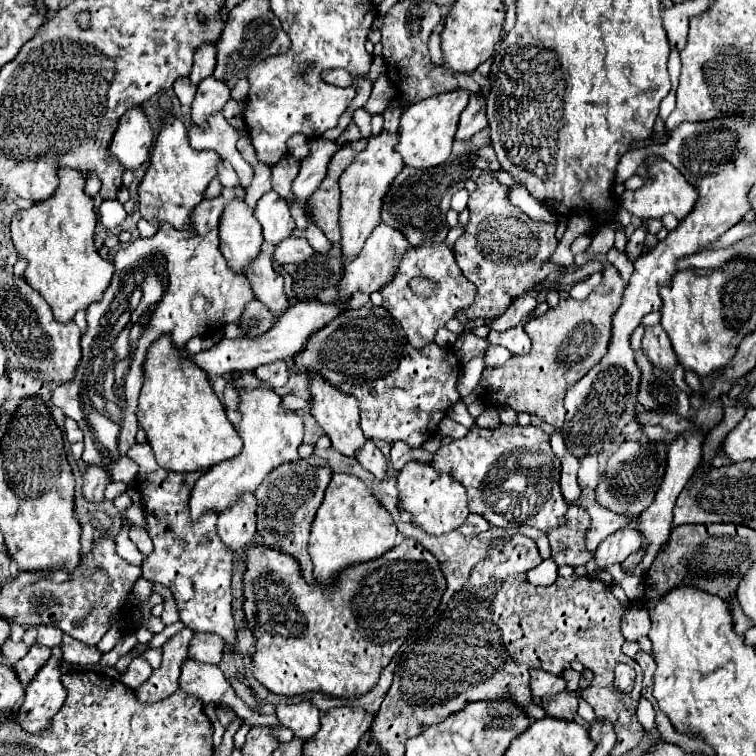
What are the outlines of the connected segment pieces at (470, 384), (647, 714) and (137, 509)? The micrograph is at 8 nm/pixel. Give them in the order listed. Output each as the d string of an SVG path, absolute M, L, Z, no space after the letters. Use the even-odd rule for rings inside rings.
M472 358L468 364L464 364L460 380L458 380L458 392L460 392L460 396L468 396L474 390L474 386L478 384L484 368L486 368L486 364L484 364L482 358Z
M640 698L636 715L646 734L648 734L648 738L650 738L650 744L656 744L656 738L654 738L654 730L656 730L654 710L652 710L652 704L650 704L646 698Z
M132 504L126 512L126 518L132 526L140 526L140 528L146 528L146 518L144 518L144 508L140 504Z

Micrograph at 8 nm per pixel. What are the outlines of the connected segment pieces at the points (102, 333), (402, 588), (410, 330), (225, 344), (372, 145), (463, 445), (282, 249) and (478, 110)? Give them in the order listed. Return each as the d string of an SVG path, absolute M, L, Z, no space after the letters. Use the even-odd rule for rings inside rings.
M224 188L220 196L212 200L202 200L192 214L194 232L182 232L172 226L160 226L158 234L152 238L138 238L126 248L120 248L114 256L114 276L104 292L104 298L98 304L92 304L86 310L88 332L82 334L82 362L76 370L76 376L70 384L54 388L52 404L60 406L62 412L76 420L84 432L84 456L82 460L90 466L100 466L108 474L110 482L124 482L132 486L136 482L136 464L126 462L126 452L136 444L136 406L138 394L144 382L144 358L152 342L160 336L170 336L172 344L182 352L186 342L194 336L208 334L222 328L224 324L240 324L244 306L252 302L254 292L246 278L232 272L226 266L222 252L218 250L218 232L220 232L220 214L224 206L234 198L244 200L244 188ZM146 278L156 278L162 286L160 300L152 304L140 304L142 286ZM136 320L148 320L140 324ZM130 330L136 338L130 340ZM128 332L128 350L114 352L112 344L120 334ZM96 410L120 424L118 448L116 452L106 450L92 432L88 422L88 412Z
M406 538L376 560L346 568L334 590L322 584L306 584L290 556L266 546L250 548L244 574L244 612L256 636L256 654L252 656L254 678L270 692L284 696L320 692L332 698L360 698L378 684L380 672L390 664L398 648L438 610L444 590L446 578L440 562L414 538Z
M424 242L406 250L396 276L380 290L380 294L384 298L384 308L402 324L406 338L414 348L424 348L426 344L430 344L436 336L436 330L442 328L450 318L454 318L458 308L466 308L476 302L476 286L472 286L472 282L456 266L452 248L446 242ZM416 276L432 278L434 282L438 282L438 290L430 298L418 298L408 286L408 282Z
M306 300L306 302L296 302L296 306L290 306L286 310L276 326L264 334L264 338L242 338L242 340L220 340L214 344L210 350L192 354L190 360L200 366L208 376L218 376L218 374L228 374L232 370L256 370L258 364L270 364L282 358L288 358L296 352L300 352L308 340L308 336L320 328L324 328L330 320L334 320L342 312L342 304L322 304L318 300Z
M382 130L380 136L370 136L368 146L356 156L356 160L342 172L340 190L342 190L342 208L340 208L340 230L342 230L342 264L350 264L356 254L360 254L364 240L370 232L380 224L380 210L384 198L388 194L388 186L404 168L400 154L396 154L394 146L398 142L398 134L388 134Z
M500 424L494 430L472 426L464 438L440 446L430 466L458 480L466 488L468 510L484 516L490 526L504 530L534 526L550 532L566 522L570 504L560 494L560 460L550 448L548 434L536 426Z
M292 236L276 246L274 258L280 264L296 264L296 262L304 262L304 260L312 258L314 252L316 250L312 250L312 246L308 244L308 240L304 236Z
M472 94L470 104L460 114L456 140L468 140L468 138L472 138L472 134L478 134L486 126L488 126L486 102L484 102L484 98L476 98L476 94Z

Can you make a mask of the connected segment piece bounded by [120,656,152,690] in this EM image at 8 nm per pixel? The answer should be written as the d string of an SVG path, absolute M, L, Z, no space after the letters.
M140 656L140 658L134 658L134 660L130 662L130 666L122 672L120 680L134 690L134 688L138 688L142 682L146 682L146 680L150 678L150 674L152 674L152 666Z

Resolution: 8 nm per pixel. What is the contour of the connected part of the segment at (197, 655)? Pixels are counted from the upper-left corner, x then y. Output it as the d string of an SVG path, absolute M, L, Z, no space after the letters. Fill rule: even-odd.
M194 634L190 648L188 648L188 658L206 662L206 664L218 664L224 652L224 640L216 634Z

